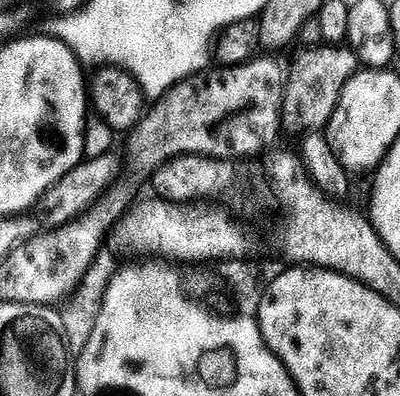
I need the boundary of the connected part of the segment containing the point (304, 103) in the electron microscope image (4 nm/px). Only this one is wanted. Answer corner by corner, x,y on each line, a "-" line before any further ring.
319,44
320,46
316,46
313,50
304,50
300,55
296,58
296,63
291,63
290,73
288,76
288,87
286,88
286,92
284,93
284,117
282,119
282,126
285,131
294,130
298,132
298,134
303,132
312,132
317,128
327,127
328,121
332,119
334,116
334,108
338,108
338,96
342,96
342,88
346,88
346,84
354,77
356,71
358,69
358,59
356,56
355,50
352,49
351,46
347,44

